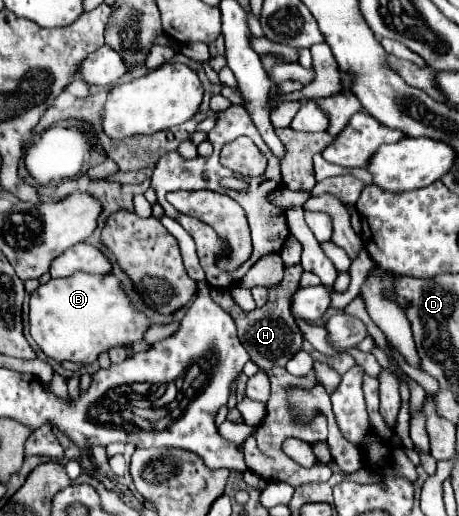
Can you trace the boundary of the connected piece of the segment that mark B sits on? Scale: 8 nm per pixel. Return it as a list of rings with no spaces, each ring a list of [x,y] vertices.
[[[74,273],[68,279],[50,279],[46,285],[40,285],[34,295],[30,295],[30,335],[36,345],[46,353],[46,357],[64,363],[82,363],[90,365],[98,359],[100,353],[110,351],[114,347],[128,347],[144,337],[150,329],[152,321],[148,315],[138,311],[128,295],[122,289],[122,283],[112,275],[90,275],[90,273]]]

